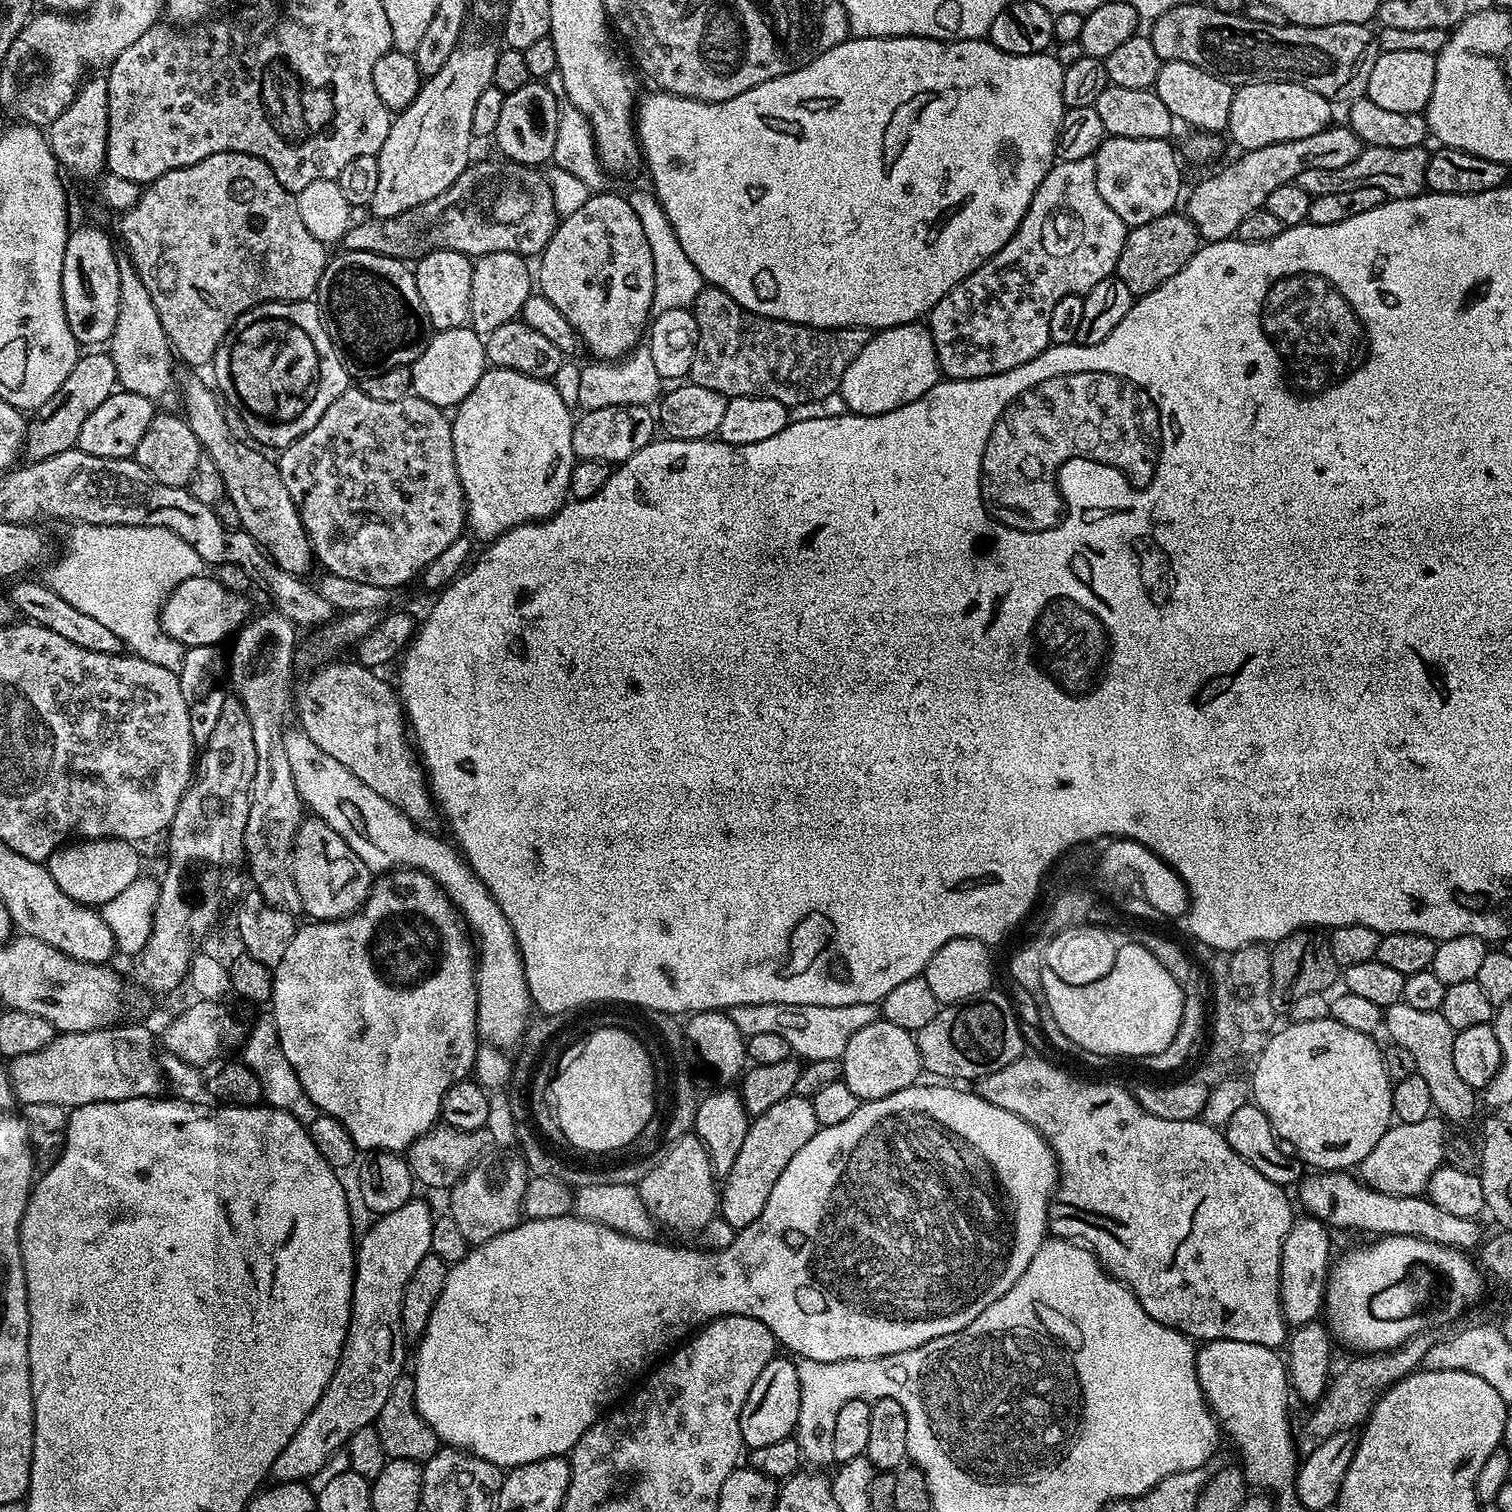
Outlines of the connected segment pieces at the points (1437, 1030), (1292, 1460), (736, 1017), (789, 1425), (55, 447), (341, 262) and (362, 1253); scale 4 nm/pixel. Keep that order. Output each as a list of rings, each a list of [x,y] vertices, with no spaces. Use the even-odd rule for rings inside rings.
[[[1406,1003],[1392,1004],[1390,1007],[1383,1009],[1383,1031],[1388,1031],[1391,1043],[1398,1046],[1406,1046],[1406,1050],[1414,1058],[1416,1063],[1416,1075],[1426,1078],[1427,1084],[1430,1086],[1430,1098],[1432,1099],[1433,1109],[1445,1121],[1451,1120],[1468,1120],[1476,1112],[1476,1100],[1478,1104],[1478,1096],[1473,1088],[1466,1086],[1466,1082],[1462,1082],[1462,1078],[1458,1074],[1458,1070],[1454,1070],[1454,1038],[1456,1032],[1450,1026],[1450,1022],[1446,1022],[1446,1018],[1442,1018],[1440,1011],[1431,1012],[1430,1010],[1414,1010],[1414,1006]]]
[[[1210,1340],[1197,1351],[1197,1372],[1205,1400],[1223,1431],[1225,1428],[1240,1448],[1245,1481],[1256,1490],[1291,1489],[1296,1482],[1298,1451],[1288,1418],[1292,1394],[1287,1365],[1278,1355],[1270,1347],[1233,1340]]]
[[[751,1004],[738,1006],[730,1012],[734,1026],[744,1037],[758,1034],[778,1034],[778,1038],[790,1042],[793,1053],[801,1061],[843,1057],[846,1045],[862,1026],[870,1026],[878,1018],[874,1004],[854,1006],[798,1006],[797,1004]]]
[[[774,1358],[758,1374],[750,1394],[746,1394],[746,1406],[742,1406],[740,1425],[742,1438],[749,1449],[774,1446],[774,1442],[789,1439],[797,1431],[800,1418],[800,1383],[798,1382],[797,1361]]]
[[[88,350],[74,362],[74,370],[70,370],[66,382],[58,386],[58,390],[51,398],[46,398],[40,408],[31,413],[28,420],[28,429],[24,435],[23,455],[29,461],[54,458],[54,454],[62,454],[66,450],[76,447],[78,430],[117,391],[118,370],[114,370],[114,362],[107,351]]]
[[[351,250],[341,253],[341,256],[333,255],[324,267],[314,302],[320,307],[324,328],[330,334],[332,345],[340,353],[340,360],[349,377],[362,381],[374,374],[386,374],[386,370],[394,370],[394,366],[411,366],[422,350],[426,350],[429,335],[433,331],[426,306],[422,306],[422,298],[418,294],[415,271],[409,265],[407,268],[403,259],[394,256]]]
[[[419,1198],[408,1200],[398,1210],[392,1210],[385,1216],[377,1216],[371,1222],[372,1228],[364,1232],[364,1237],[359,1237],[355,1245],[356,1273],[352,1283],[352,1313],[350,1314],[350,1326],[346,1334],[346,1342],[342,1354],[338,1358],[338,1366],[326,1386],[320,1401],[314,1406],[314,1410],[298,1426],[294,1438],[278,1454],[270,1473],[271,1479],[276,1482],[304,1482],[316,1471],[321,1470],[333,1454],[343,1449],[348,1439],[362,1426],[372,1424],[376,1415],[382,1410],[386,1397],[390,1395],[390,1386],[405,1371],[404,1368],[404,1331],[402,1330],[402,1298],[406,1290],[406,1282],[410,1282],[410,1274],[418,1267],[418,1262],[426,1258],[432,1250],[430,1246],[430,1234],[434,1212],[428,1209],[428,1204]]]

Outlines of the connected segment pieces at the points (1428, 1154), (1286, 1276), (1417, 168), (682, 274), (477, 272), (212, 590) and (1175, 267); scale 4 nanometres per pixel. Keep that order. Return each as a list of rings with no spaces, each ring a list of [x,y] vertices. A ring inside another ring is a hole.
[[[1433,1114],[1417,1124],[1393,1123],[1382,1138],[1378,1138],[1378,1146],[1366,1154],[1366,1158],[1358,1166],[1359,1179],[1369,1184],[1382,1194],[1395,1196],[1418,1196],[1427,1189],[1430,1178],[1442,1167],[1446,1160],[1445,1121]]]
[[[1300,1214],[1292,1221],[1284,1239],[1280,1263],[1280,1301],[1284,1318],[1289,1325],[1308,1324],[1325,1311],[1328,1273],[1334,1260],[1331,1234],[1333,1235],[1329,1225],[1314,1219],[1313,1216]]]
[[[1421,146],[1406,150],[1390,150],[1389,148],[1365,147],[1354,158],[1354,162],[1346,162],[1346,166],[1338,166],[1334,170],[1302,170],[1294,181],[1306,194],[1321,196],[1322,194],[1338,194],[1338,190],[1358,190],[1358,186],[1378,186],[1385,197],[1394,200],[1405,200],[1411,196],[1419,196],[1425,191],[1426,166],[1430,155],[1429,149]]]
[[[651,190],[627,193],[626,198],[634,214],[638,214],[638,222],[642,222],[642,231],[646,233],[646,243],[650,246],[650,258],[654,258],[653,313],[691,309],[698,294],[706,287],[706,281],[702,278],[702,274],[698,274],[698,266],[690,262],[686,250],[682,250],[682,242],[678,242],[678,234],[674,234],[674,226],[670,226],[670,218],[666,218],[666,210],[662,210],[656,193]]]
[[[491,252],[485,256],[475,257],[470,282],[470,326],[481,338],[486,338],[498,326],[506,326],[506,322],[517,319],[523,313],[526,298],[534,295],[534,272],[528,269],[529,261],[517,252]]]
[[[208,574],[186,578],[186,582],[177,586],[166,598],[160,611],[160,628],[185,648],[223,645],[223,640],[227,641],[239,632],[244,621],[249,619],[248,598],[247,595],[226,590]]]
[[[1173,210],[1162,218],[1154,218],[1154,222],[1146,222],[1142,226],[1129,231],[1126,242],[1122,246],[1122,254],[1116,263],[1114,276],[1115,279],[1126,282],[1126,286],[1132,291],[1133,297],[1144,296],[1158,286],[1162,286],[1170,278],[1174,278],[1174,274],[1181,272],[1186,266],[1186,262],[1190,262],[1190,258],[1194,258],[1194,254],[1202,246],[1202,241],[1194,222],[1190,222],[1187,215],[1180,213],[1179,216],[1178,213],[1179,211]]]

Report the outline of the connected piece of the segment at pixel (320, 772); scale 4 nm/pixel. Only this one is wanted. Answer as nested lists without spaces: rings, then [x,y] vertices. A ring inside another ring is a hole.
[[[292,726],[284,732],[284,745],[286,746],[286,758],[290,762],[290,774],[294,774],[294,786],[300,795],[300,803],[305,809],[308,808],[315,819],[326,822],[326,826],[330,830],[334,830],[334,834],[338,834],[338,838],[342,838],[342,842],[346,842],[346,846],[350,846],[350,850],[354,850],[354,854],[358,854],[358,858],[362,858],[364,867],[373,874],[388,874],[393,870],[408,870],[412,869],[418,872],[424,872],[427,876],[432,876],[440,884],[440,889],[444,891],[452,899],[452,904],[455,906],[460,915],[463,916],[465,925],[474,941],[474,955],[476,957],[476,1030],[481,1041],[487,1042],[493,1048],[501,1050],[515,1049],[520,1041],[524,1038],[524,1032],[527,1030],[530,1017],[534,1012],[534,1005],[532,1002],[532,995],[526,986],[526,978],[524,977],[524,963],[520,957],[520,948],[516,944],[514,938],[514,930],[510,926],[510,922],[506,922],[506,914],[502,914],[502,910],[498,906],[498,902],[494,902],[494,898],[490,894],[490,890],[483,884],[479,878],[474,874],[474,870],[468,865],[467,860],[460,855],[459,851],[447,839],[439,840],[436,836],[431,836],[430,833],[424,832],[428,830],[421,830],[417,825],[412,823],[410,817],[405,816],[396,805],[386,802],[386,798],[382,798],[378,794],[374,794],[374,790],[370,790],[370,786],[366,786],[366,782],[362,782],[358,778],[354,778],[354,774],[350,774],[350,770],[346,770],[346,766],[342,766],[342,762],[338,762],[338,758],[330,758],[330,754],[326,754],[326,750],[318,750],[318,746],[314,746],[314,742],[310,742],[310,738],[306,733],[300,731],[299,727]]]

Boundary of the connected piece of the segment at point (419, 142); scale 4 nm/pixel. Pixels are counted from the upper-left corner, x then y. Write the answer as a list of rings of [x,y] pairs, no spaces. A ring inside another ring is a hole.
[[[465,35],[442,68],[421,83],[414,102],[410,102],[410,106],[406,106],[403,112],[395,113],[390,134],[386,134],[382,150],[375,155],[378,162],[378,187],[374,190],[370,205],[373,217],[391,220],[403,216],[405,212],[413,212],[458,182],[458,174],[462,174],[462,170],[466,170],[473,159],[474,102],[478,102],[482,90],[492,87],[494,62],[498,62],[499,53],[500,48],[494,41]]]

